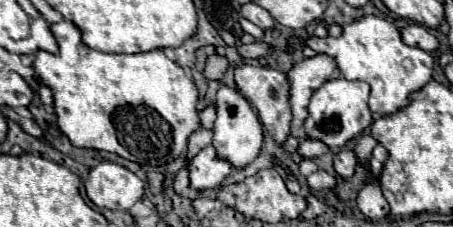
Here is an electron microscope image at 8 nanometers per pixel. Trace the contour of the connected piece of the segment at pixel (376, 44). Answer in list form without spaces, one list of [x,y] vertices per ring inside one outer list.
[[[363,16],[361,20],[345,26],[339,38],[309,38],[307,46],[311,46],[317,54],[327,54],[337,62],[343,78],[347,80],[363,80],[371,86],[369,108],[375,114],[393,114],[407,106],[409,96],[421,90],[433,78],[433,58],[429,52],[421,48],[411,48],[401,40],[399,28],[393,22],[387,22],[377,16]]]

